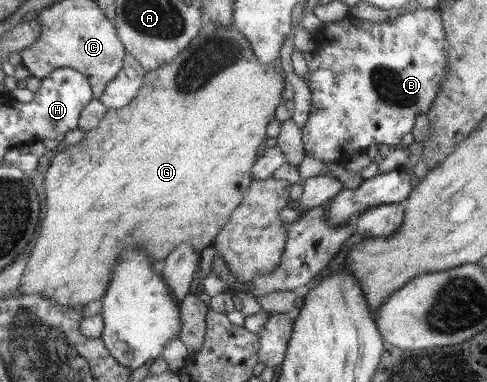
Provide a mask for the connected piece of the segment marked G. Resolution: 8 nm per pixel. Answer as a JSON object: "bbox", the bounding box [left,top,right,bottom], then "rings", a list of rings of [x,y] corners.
{"bbox":[18,22,286,313],"rings":[[[211,22],[204,24],[199,30],[199,34],[191,40],[187,49],[179,53],[173,61],[146,72],[143,85],[125,107],[108,108],[101,117],[99,125],[85,131],[85,137],[79,143],[69,145],[67,150],[53,156],[46,175],[43,177],[47,202],[47,212],[43,223],[41,223],[43,231],[39,231],[39,237],[37,237],[35,249],[33,249],[33,257],[29,257],[26,264],[18,296],[42,295],[44,299],[53,300],[63,307],[75,308],[77,312],[82,313],[83,307],[89,301],[101,301],[104,297],[111,274],[113,274],[111,267],[115,267],[115,259],[119,259],[119,251],[123,251],[125,247],[141,245],[145,252],[149,253],[148,257],[150,257],[152,265],[160,267],[181,243],[189,243],[199,252],[212,246],[215,237],[228,223],[233,210],[239,206],[251,185],[251,169],[257,161],[257,149],[268,137],[265,129],[269,122],[275,119],[275,109],[283,103],[283,95],[281,96],[281,93],[284,92],[283,79],[286,77],[281,65],[261,64],[257,54],[249,46],[249,40],[235,26],[221,26]]]}

